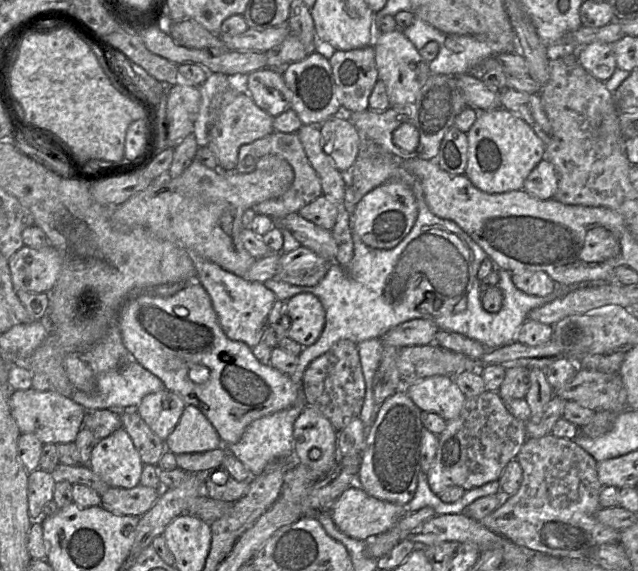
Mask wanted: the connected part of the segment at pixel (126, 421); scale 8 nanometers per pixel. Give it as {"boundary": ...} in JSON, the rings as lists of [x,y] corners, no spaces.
{"boundary":[[[135,409],[119,411],[122,427],[139,452],[142,463],[157,466],[167,451],[164,441],[151,431]]]}

